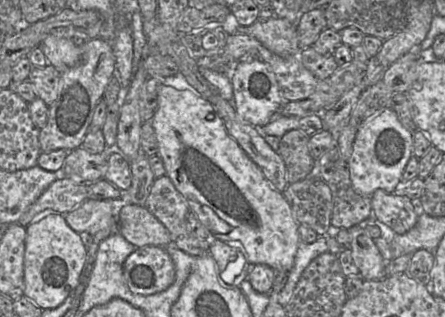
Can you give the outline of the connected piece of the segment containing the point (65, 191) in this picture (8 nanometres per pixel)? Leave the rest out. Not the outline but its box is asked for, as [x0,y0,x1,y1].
[18,177,89,227]

